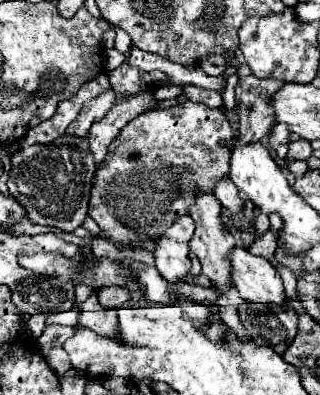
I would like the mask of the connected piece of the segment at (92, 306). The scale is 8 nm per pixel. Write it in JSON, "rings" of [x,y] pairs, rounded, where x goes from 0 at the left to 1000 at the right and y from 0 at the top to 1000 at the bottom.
{"rings":[[[281,747],[256,772],[256,797],[250,797],[250,823],[288,833],[313,853],[338,853],[350,863],[369,858],[369,782],[338,782],[306,767],[300,747]]]}

